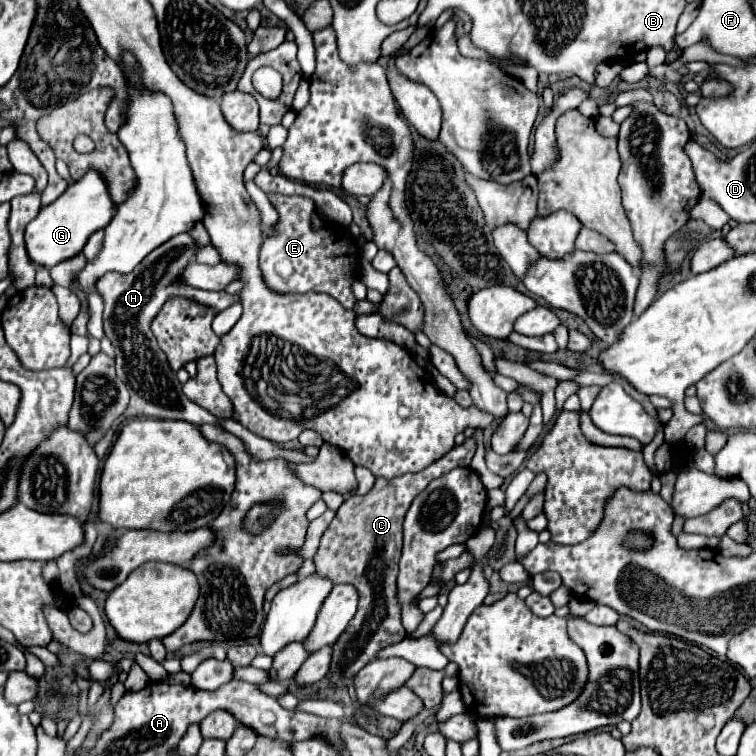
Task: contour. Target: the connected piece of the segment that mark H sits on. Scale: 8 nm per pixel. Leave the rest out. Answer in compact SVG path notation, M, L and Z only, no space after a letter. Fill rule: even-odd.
M179 234L165 242L161 248L153 250L131 274L117 274L109 272L97 282L97 290L103 298L105 310L103 310L103 328L105 336L111 340L115 348L115 368L117 376L125 382L131 394L131 402L121 416L125 418L161 418L161 420L185 420L191 424L215 424L219 426L217 418L209 414L205 408L193 404L185 394L181 392L181 382L177 380L175 372L171 370L165 352L159 348L153 332L151 322L161 310L161 306L173 298L183 296L189 300L195 300L197 304L209 306L215 312L225 310L233 302L239 302L237 296L231 296L227 292L207 292L207 290L195 290L189 286L179 286L177 278L181 270L195 258L197 248L189 234Z

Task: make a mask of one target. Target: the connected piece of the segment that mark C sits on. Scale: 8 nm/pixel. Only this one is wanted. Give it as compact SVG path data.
M475 436L465 438L463 444L455 446L449 454L427 466L417 474L405 474L393 480L377 478L373 490L365 496L349 496L335 518L327 526L321 546L315 554L317 572L323 578L329 578L333 584L351 584L359 594L357 614L333 644L333 662L329 666L331 686L341 686L345 680L355 676L367 662L375 660L379 650L397 644L405 638L405 628L401 624L401 608L397 604L397 562L401 556L403 542L403 518L413 502L413 498L425 490L425 486L447 474L449 470L471 464L471 458L477 450Z

